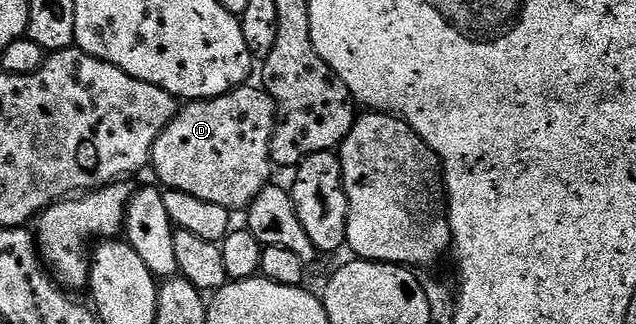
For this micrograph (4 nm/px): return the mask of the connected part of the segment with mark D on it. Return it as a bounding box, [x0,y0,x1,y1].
[151,86,277,210]

